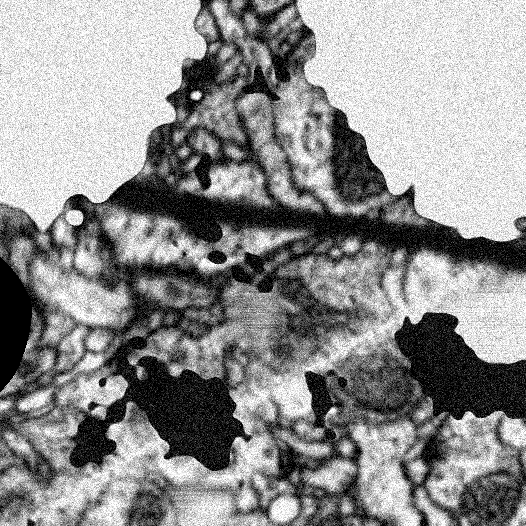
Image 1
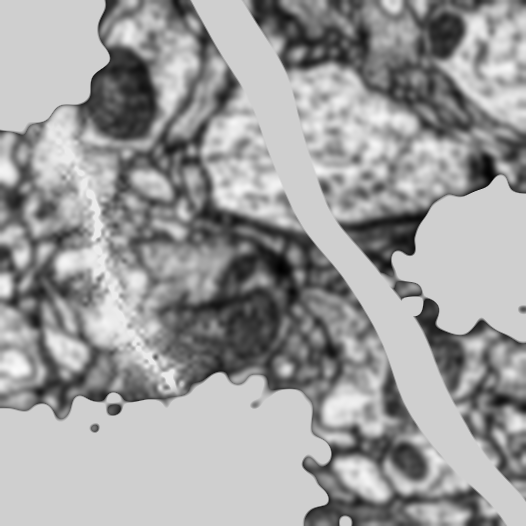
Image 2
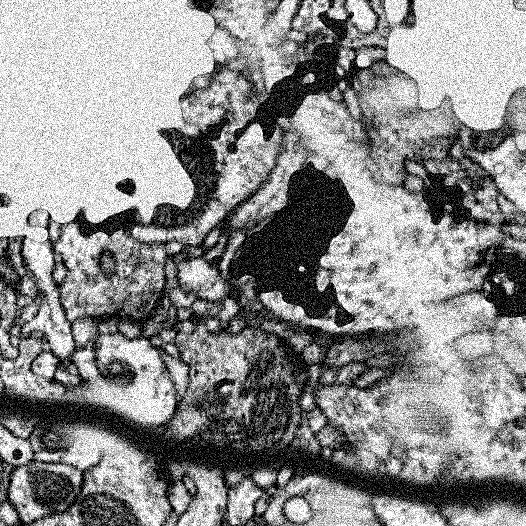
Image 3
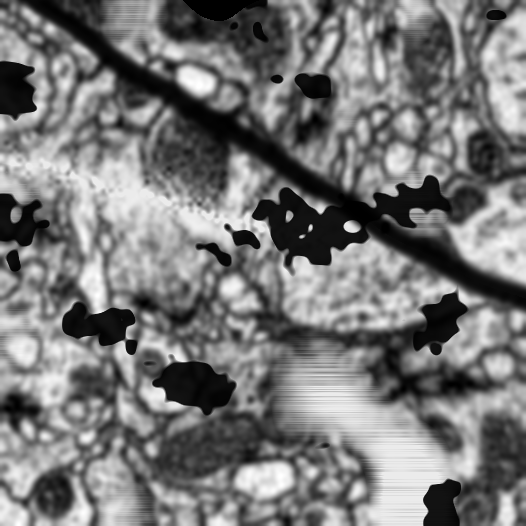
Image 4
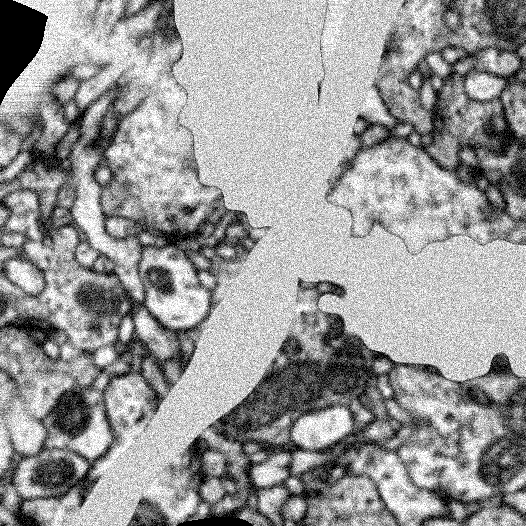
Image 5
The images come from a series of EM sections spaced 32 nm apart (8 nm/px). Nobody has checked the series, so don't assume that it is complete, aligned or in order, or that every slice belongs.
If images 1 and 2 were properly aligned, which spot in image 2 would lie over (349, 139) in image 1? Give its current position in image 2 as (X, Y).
(137, 88)

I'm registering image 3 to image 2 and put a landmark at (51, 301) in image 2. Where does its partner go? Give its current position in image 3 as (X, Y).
(91, 381)

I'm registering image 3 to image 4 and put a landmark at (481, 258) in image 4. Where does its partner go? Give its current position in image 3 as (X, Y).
(523, 185)

